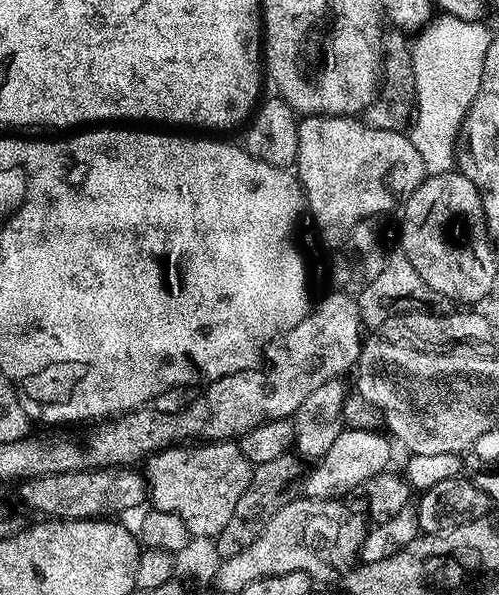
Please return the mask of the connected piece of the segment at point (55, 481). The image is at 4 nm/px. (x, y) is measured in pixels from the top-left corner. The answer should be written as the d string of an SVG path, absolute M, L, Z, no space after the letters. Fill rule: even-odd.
M134 466L130 467L98 467L95 471L74 471L73 473L53 473L52 475L46 475L44 479L28 479L26 481L20 482L18 484L17 490L19 490L19 495L32 507L35 511L40 511L40 516L50 517L53 519L101 519L104 517L123 517L126 511L131 511L134 507L142 508L144 504L148 502L149 499L149 490L148 490L148 481L142 474L139 475Z

